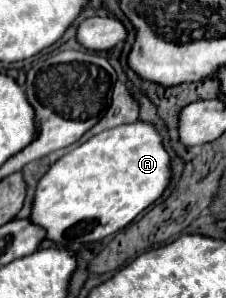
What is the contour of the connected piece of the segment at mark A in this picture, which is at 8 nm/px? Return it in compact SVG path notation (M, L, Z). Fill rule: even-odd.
M142 120L122 124L92 136L50 166L38 182L30 220L44 226L56 246L96 242L126 228L166 192L170 180L172 158L156 126Z

